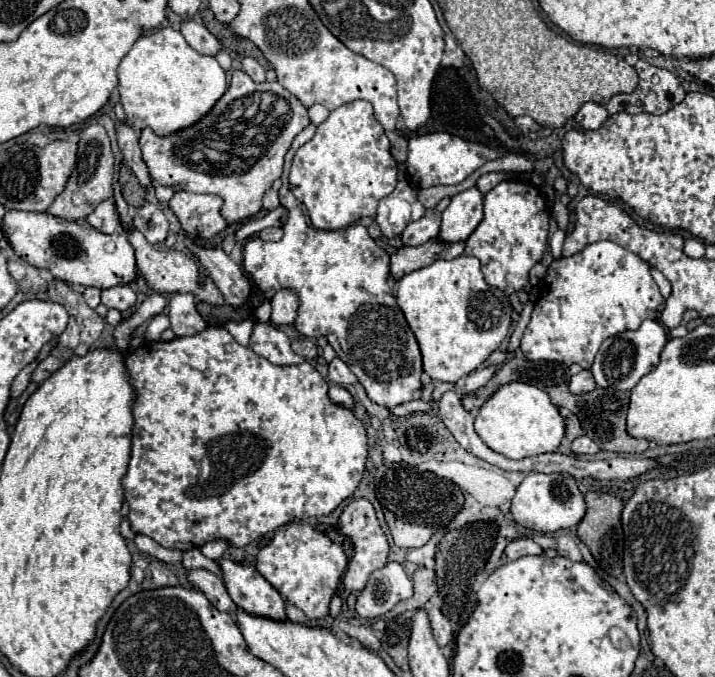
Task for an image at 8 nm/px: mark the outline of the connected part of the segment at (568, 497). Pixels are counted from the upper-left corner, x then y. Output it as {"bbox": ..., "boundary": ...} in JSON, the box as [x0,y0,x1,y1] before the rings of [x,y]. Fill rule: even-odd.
{"bbox":[511,473,585,533],"boundary":[[[527,473],[527,477],[517,487],[511,501],[513,521],[525,529],[539,533],[555,533],[561,529],[575,527],[585,515],[585,499],[577,489],[577,481],[571,475],[561,473]]]}

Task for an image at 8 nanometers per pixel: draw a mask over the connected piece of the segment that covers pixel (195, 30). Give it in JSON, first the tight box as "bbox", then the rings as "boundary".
{"bbox":[181,19,221,55],"boundary":[[[187,19],[181,23],[181,33],[185,41],[203,55],[215,55],[221,49],[221,43],[207,31],[207,27],[201,21]]]}

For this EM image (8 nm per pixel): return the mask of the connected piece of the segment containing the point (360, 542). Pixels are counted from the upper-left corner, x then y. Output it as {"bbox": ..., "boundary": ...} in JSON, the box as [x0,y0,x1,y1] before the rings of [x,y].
{"bbox":[337,497,389,591],"boundary":[[[365,497],[361,499],[353,499],[345,509],[343,513],[339,515],[339,523],[337,523],[337,529],[347,535],[351,541],[353,541],[353,547],[355,547],[355,553],[353,557],[349,559],[349,565],[343,573],[343,585],[347,591],[361,591],[363,585],[367,583],[367,577],[371,571],[375,569],[381,569],[385,563],[387,563],[387,553],[389,553],[389,541],[379,525],[379,519],[375,515],[375,509],[371,505],[371,501],[367,501]]]}

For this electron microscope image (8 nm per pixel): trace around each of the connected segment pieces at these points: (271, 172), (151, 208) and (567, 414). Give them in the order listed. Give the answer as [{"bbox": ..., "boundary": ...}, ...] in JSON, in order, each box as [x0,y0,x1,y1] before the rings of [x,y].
[{"bbox":[139,71,309,225],"boundary":[[[233,71],[231,83],[223,97],[213,105],[213,109],[201,117],[197,123],[167,133],[157,135],[153,129],[145,127],[139,137],[139,147],[143,161],[147,165],[151,181],[157,185],[167,185],[173,191],[193,191],[193,193],[217,193],[223,199],[221,217],[231,225],[253,217],[263,207],[263,195],[275,179],[281,177],[283,157],[293,141],[293,137],[309,125],[307,109],[299,103],[295,95],[283,89],[279,83],[255,83],[245,71]]]},{"bbox":[133,203,169,243],"boundary":[[[145,203],[143,207],[139,207],[133,225],[147,237],[149,243],[163,243],[167,239],[169,233],[169,221],[165,217],[165,213],[153,205],[153,203]]]},{"bbox":[561,409,583,441],"boundary":[[[561,409],[561,415],[563,415],[563,419],[565,419],[565,425],[567,425],[567,439],[569,441],[573,441],[575,437],[581,437],[583,435],[583,429],[581,429],[581,423],[579,423],[579,419],[571,413],[571,411],[567,411],[567,409]]]}]

